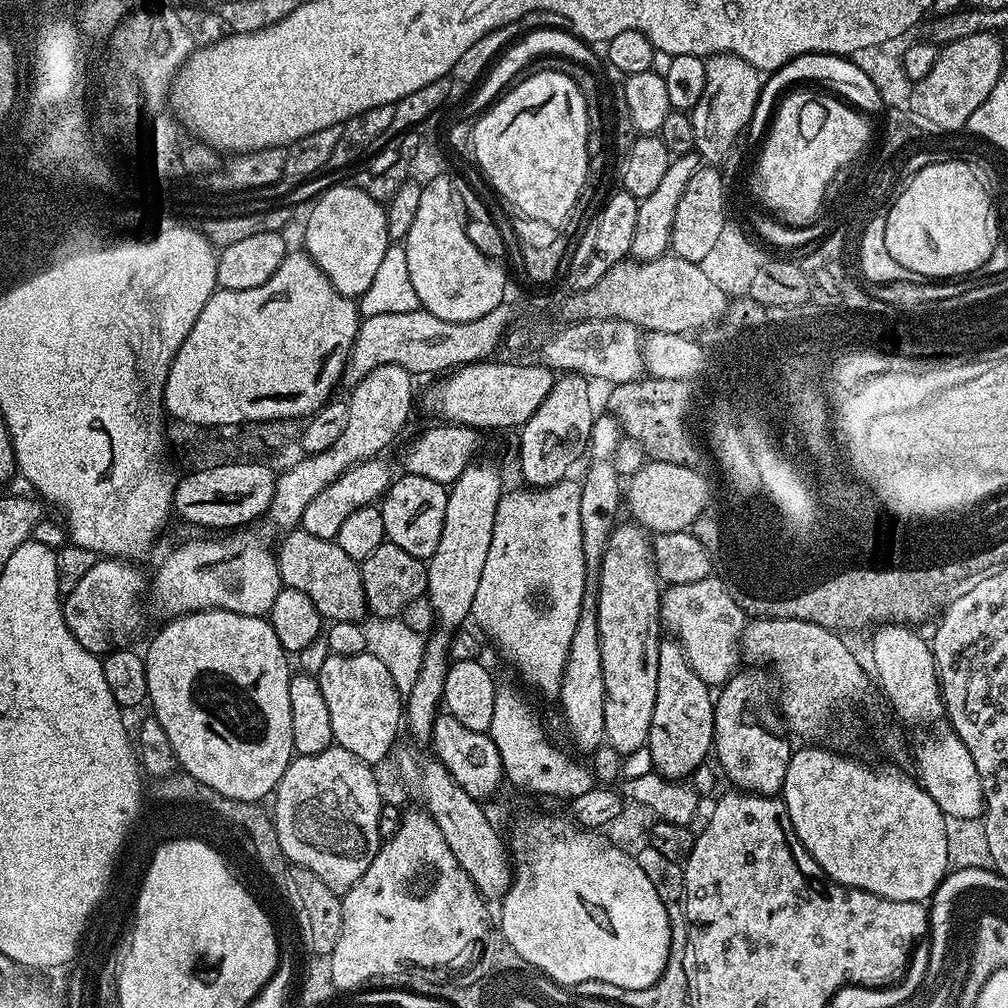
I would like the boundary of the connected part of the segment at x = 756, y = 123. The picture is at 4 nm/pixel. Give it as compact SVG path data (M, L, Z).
M815 52L813 56L799 56L798 58L794 58L786 66L777 68L775 72L771 73L763 81L760 89L760 97L757 100L757 105L754 106L752 120L746 129L747 135L757 136L757 138L763 137L767 133L770 127L770 121L785 93L795 89L797 86L812 85L839 94L847 103L851 104L853 108L859 110L861 113L883 113L885 111L882 94L878 94L878 86L874 86L874 82L866 74L866 70L862 70L862 66L858 66L851 58L846 56Z

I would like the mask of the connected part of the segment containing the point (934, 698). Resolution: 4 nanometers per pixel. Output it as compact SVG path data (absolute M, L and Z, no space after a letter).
M885 623L877 627L872 636L872 664L880 684L884 687L884 696L892 703L892 708L900 716L908 720L941 720L945 719L944 700L940 696L940 679L936 676L936 663L932 653L931 643L924 640L912 628L906 628L903 623Z

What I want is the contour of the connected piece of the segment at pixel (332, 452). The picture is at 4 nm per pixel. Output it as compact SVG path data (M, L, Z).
M387 364L378 366L362 378L351 389L352 397L347 397L348 413L346 414L346 430L342 430L338 442L325 452L313 456L305 455L304 460L297 462L293 468L282 471L276 478L276 493L266 513L280 530L291 530L299 525L302 510L310 506L315 495L326 490L330 482L334 482L348 468L352 468L361 460L379 457L383 448L388 448L396 440L396 435L408 424L408 415L412 412L412 380L413 373L402 366Z

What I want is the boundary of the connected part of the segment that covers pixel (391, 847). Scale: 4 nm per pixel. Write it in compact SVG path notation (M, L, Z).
M423 810L417 812L408 812L404 816L404 821L396 828L396 833L392 837L385 839L380 845L378 854L370 866L366 866L366 874L354 882L350 891L343 893L342 896L342 930L338 934L338 942L334 946L331 954L331 975L333 986L337 989L340 984L364 984L365 978L373 974L398 974L402 970L419 970L425 972L433 978L452 978L459 973L472 967L477 963L480 952L480 943L488 936L488 908L485 897L481 896L472 885L471 878L458 866L458 858L446 846L446 838L442 838L442 830L434 822L434 818Z

